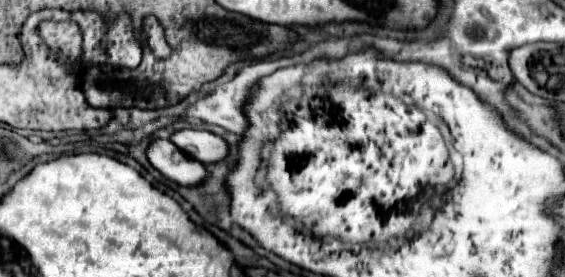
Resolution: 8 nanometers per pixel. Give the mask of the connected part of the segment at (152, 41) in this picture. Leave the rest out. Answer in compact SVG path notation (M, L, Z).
M152 16L146 18L144 28L146 28L146 32L148 32L148 44L150 44L152 52L154 52L158 58L170 56L170 46L168 46L166 40L164 40L164 32L162 32L158 20L152 18Z

